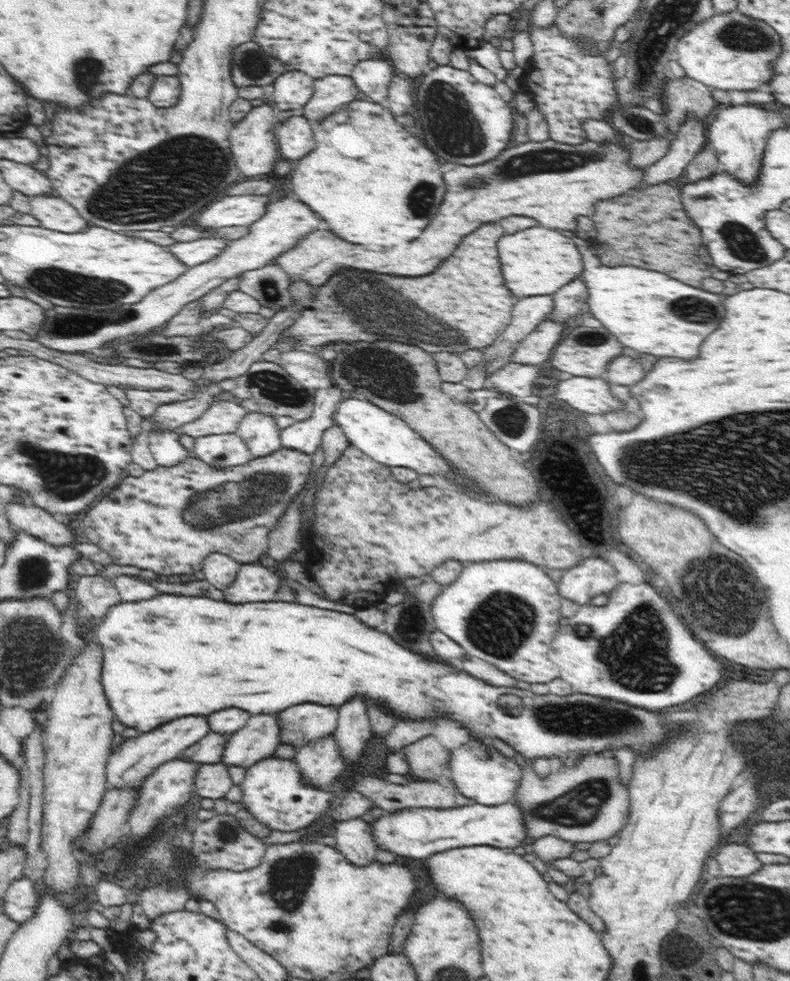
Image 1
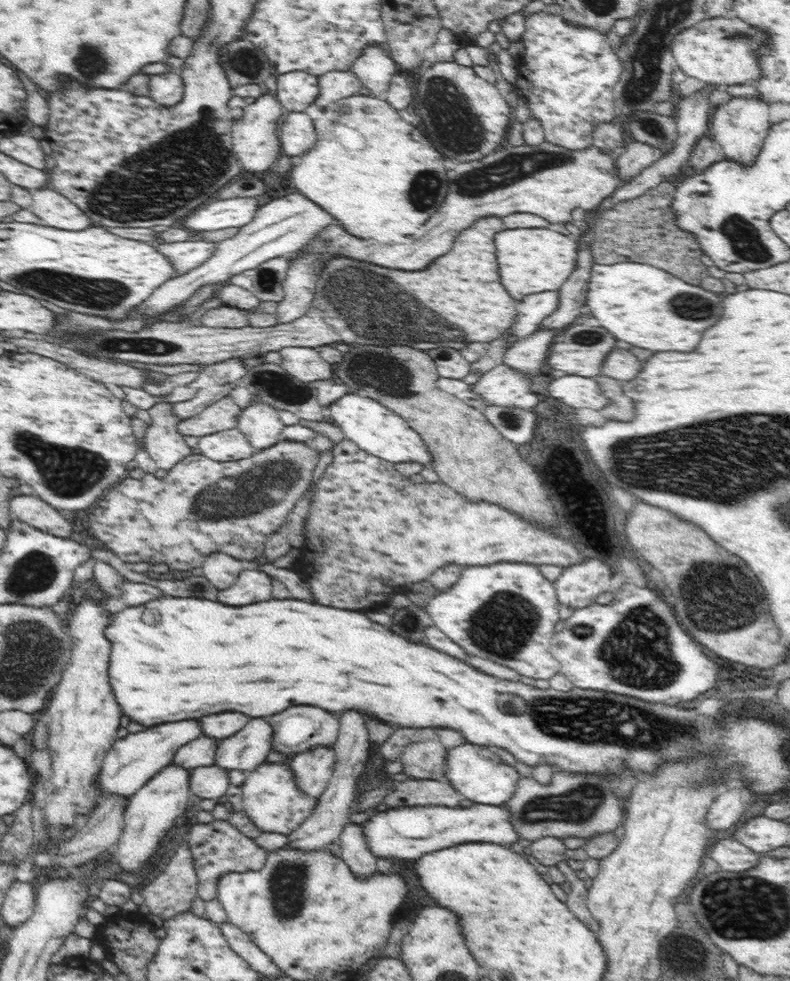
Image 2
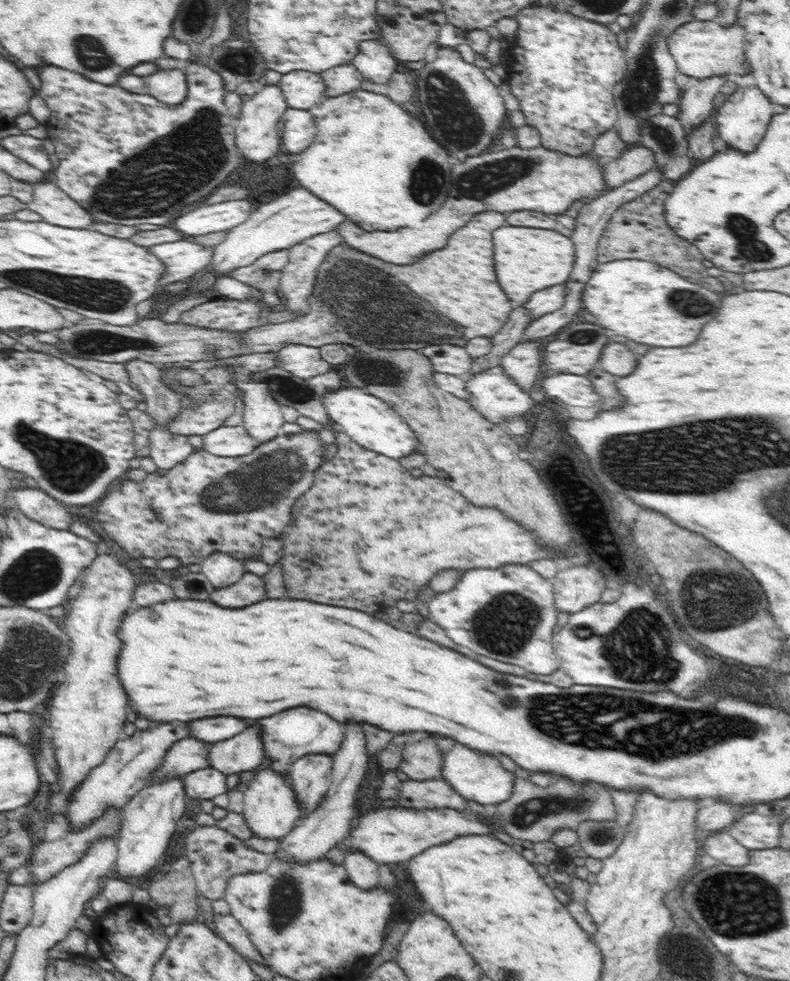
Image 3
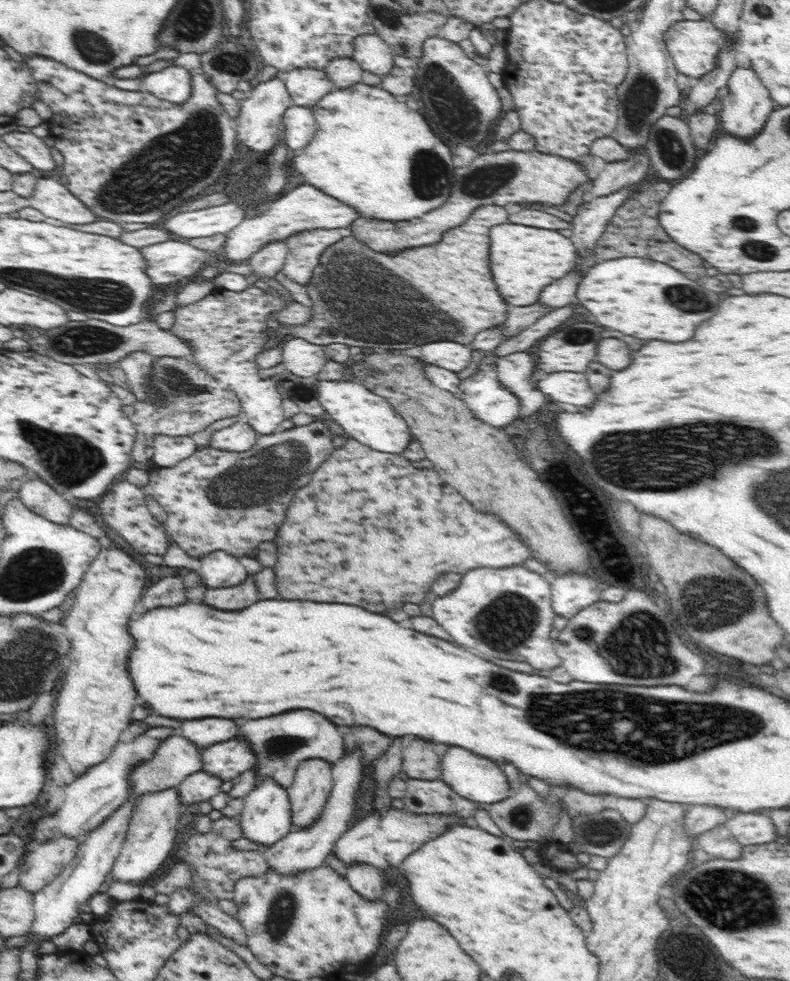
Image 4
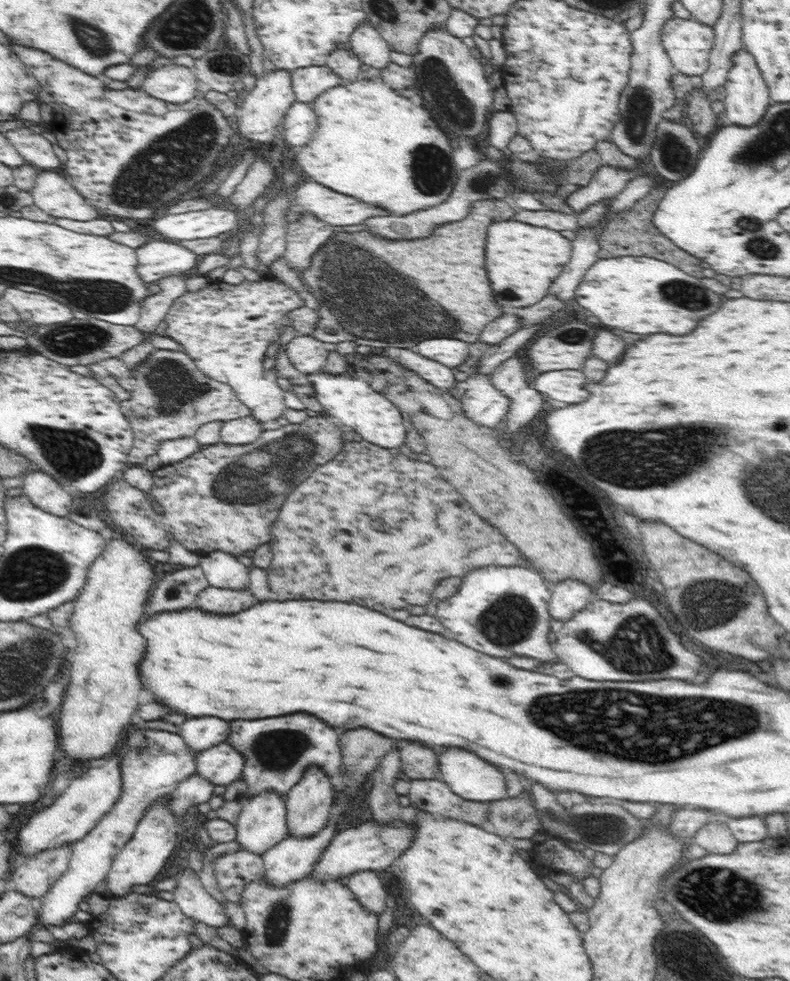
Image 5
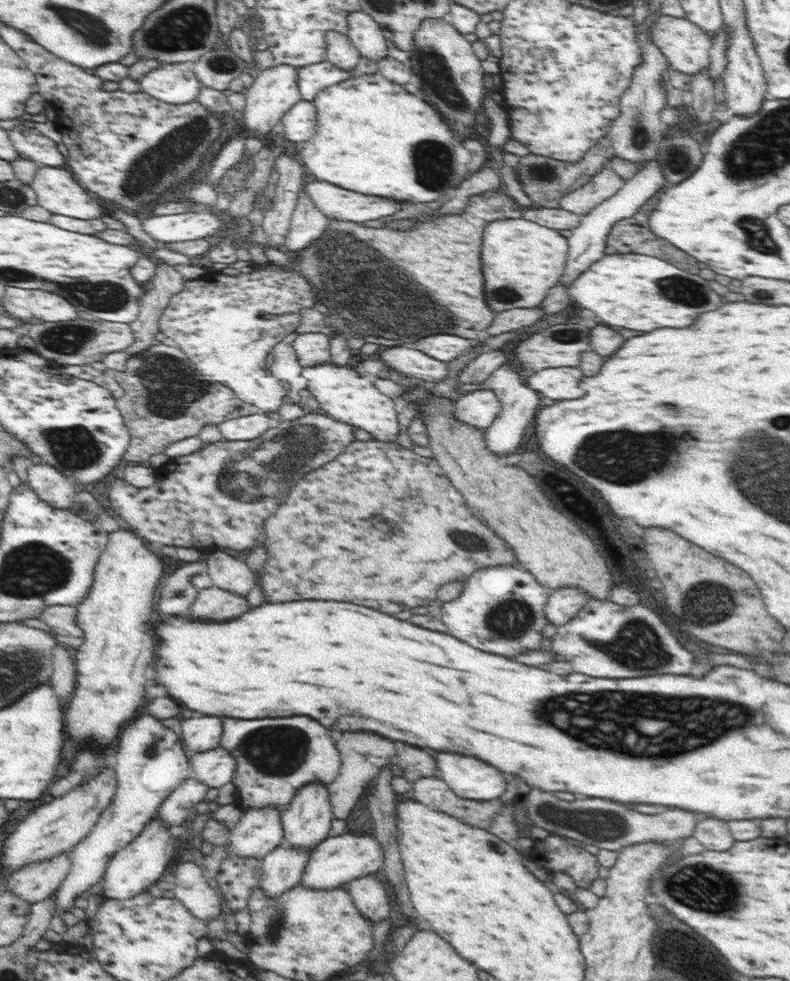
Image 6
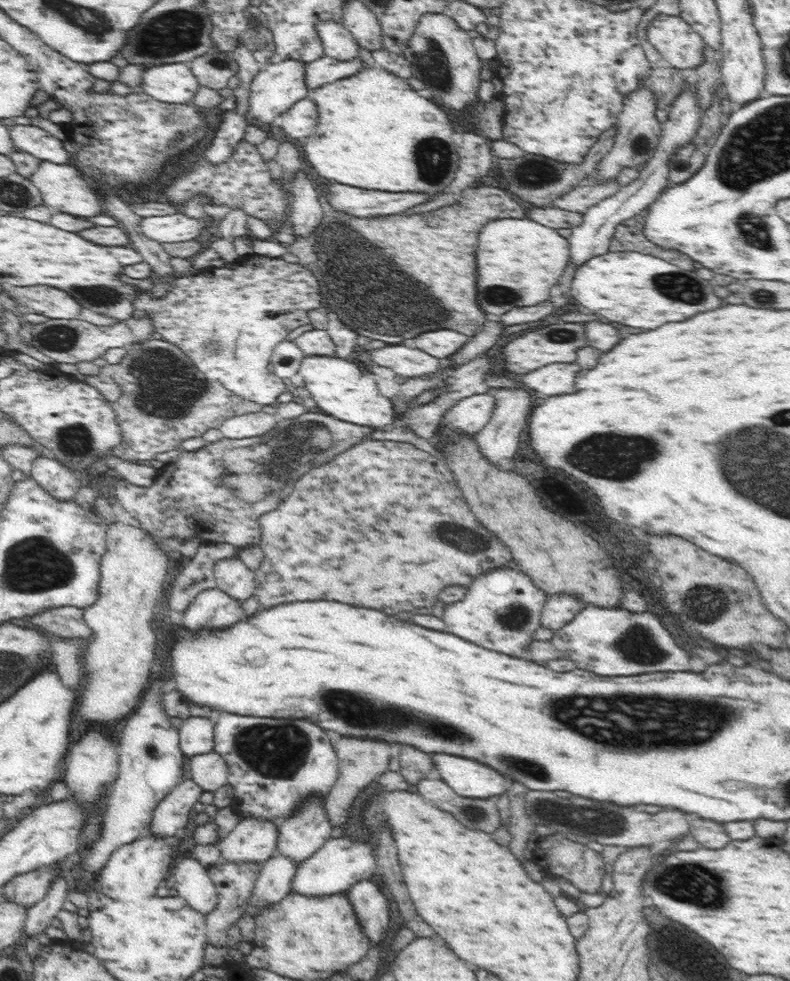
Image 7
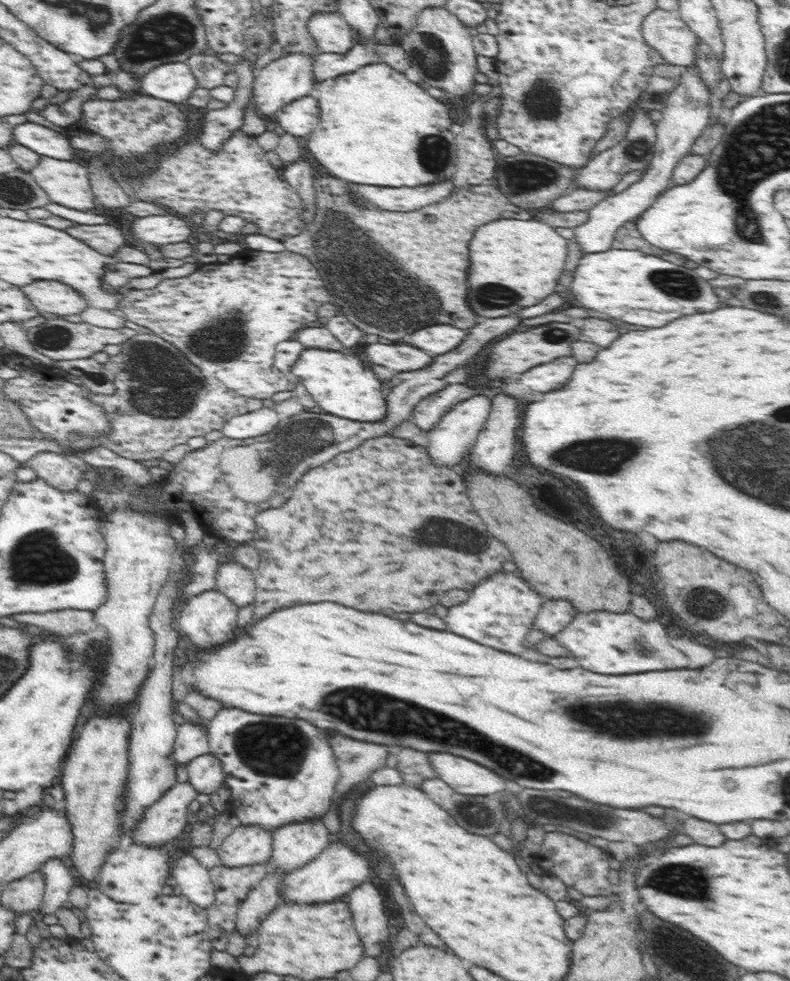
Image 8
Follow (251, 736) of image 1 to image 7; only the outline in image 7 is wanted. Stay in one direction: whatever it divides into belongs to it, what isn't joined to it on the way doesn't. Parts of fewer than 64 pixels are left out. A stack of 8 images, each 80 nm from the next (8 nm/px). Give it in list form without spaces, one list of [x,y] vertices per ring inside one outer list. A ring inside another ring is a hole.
[[[217,752],[190,757],[191,779],[206,792],[214,792],[228,782],[228,765]]]

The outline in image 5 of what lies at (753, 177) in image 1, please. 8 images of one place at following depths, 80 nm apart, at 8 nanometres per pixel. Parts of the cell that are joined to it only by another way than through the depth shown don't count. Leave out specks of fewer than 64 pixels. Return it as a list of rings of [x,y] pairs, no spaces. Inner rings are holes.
[[[740,47],[740,50],[733,54],[732,62],[727,81],[723,84],[726,92],[723,100],[725,112],[731,124],[751,127],[753,124],[759,123],[761,116],[764,116],[773,101],[769,97],[768,86],[764,82],[761,70],[758,69],[756,59],[754,59],[754,55],[746,51],[746,47]]]

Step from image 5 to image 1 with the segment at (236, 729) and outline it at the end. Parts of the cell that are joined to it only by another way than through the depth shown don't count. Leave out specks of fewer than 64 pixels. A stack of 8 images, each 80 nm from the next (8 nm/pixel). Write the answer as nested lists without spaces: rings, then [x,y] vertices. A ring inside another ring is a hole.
[[[300,704],[278,714],[281,744],[298,749],[308,742],[316,742],[335,734],[338,710],[320,704]]]

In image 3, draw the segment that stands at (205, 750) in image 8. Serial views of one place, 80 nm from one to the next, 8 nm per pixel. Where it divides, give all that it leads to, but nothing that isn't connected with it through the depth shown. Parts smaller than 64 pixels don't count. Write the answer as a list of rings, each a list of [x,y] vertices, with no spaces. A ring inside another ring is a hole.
[[[218,716],[218,718],[204,718],[204,720],[192,720],[188,724],[182,724],[182,726],[187,726],[189,730],[190,737],[201,740],[206,743],[216,743],[223,740],[228,740],[232,736],[244,732],[246,728],[246,722],[240,720],[240,718],[228,718],[228,716]]]

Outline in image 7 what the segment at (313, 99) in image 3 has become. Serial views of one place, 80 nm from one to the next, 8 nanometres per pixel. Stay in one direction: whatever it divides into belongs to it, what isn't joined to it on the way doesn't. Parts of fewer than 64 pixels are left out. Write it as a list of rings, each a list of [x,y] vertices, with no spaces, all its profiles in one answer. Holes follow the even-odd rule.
[[[328,55],[321,56],[304,66],[304,79],[308,92],[320,88],[323,84],[334,82],[360,72],[364,64],[358,57],[349,61],[339,61]]]

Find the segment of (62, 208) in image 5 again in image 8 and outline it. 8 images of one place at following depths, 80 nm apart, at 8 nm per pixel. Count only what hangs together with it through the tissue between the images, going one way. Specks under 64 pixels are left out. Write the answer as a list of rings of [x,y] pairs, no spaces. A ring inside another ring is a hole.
[[[40,156],[31,174],[48,194],[50,202],[84,212],[96,207],[89,172],[80,157],[74,160],[54,160]]]

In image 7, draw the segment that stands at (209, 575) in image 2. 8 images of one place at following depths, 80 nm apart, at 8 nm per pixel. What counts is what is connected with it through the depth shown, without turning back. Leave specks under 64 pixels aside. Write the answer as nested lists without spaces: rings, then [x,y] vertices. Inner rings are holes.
[[[222,558],[214,564],[216,588],[243,602],[255,594],[254,571],[250,570],[240,559]]]

